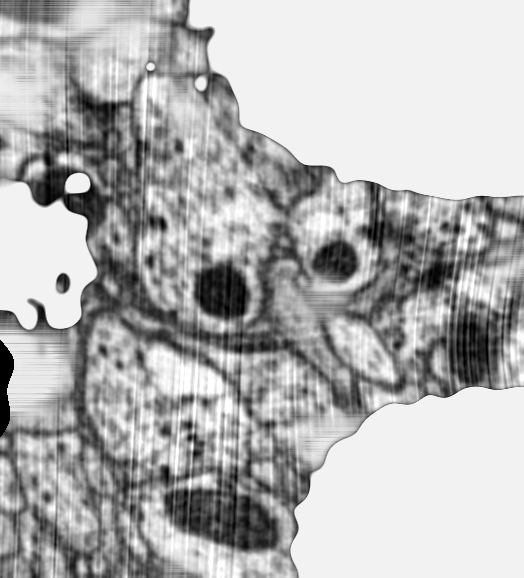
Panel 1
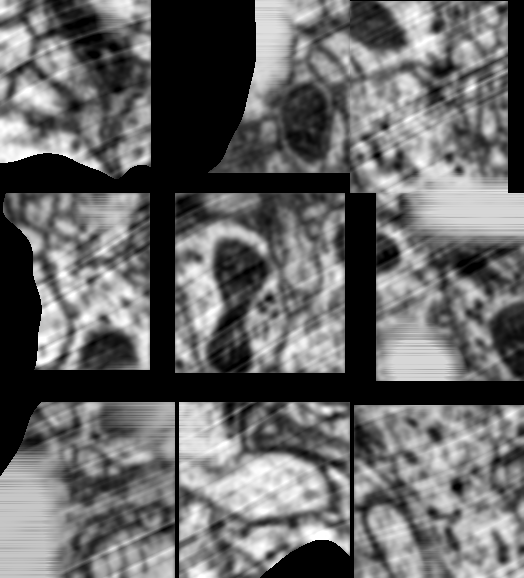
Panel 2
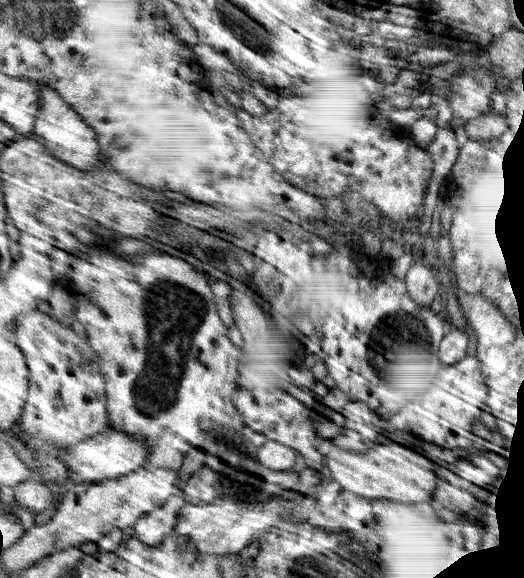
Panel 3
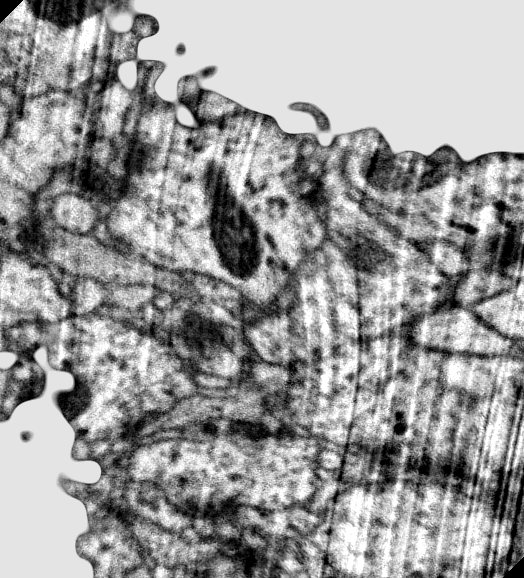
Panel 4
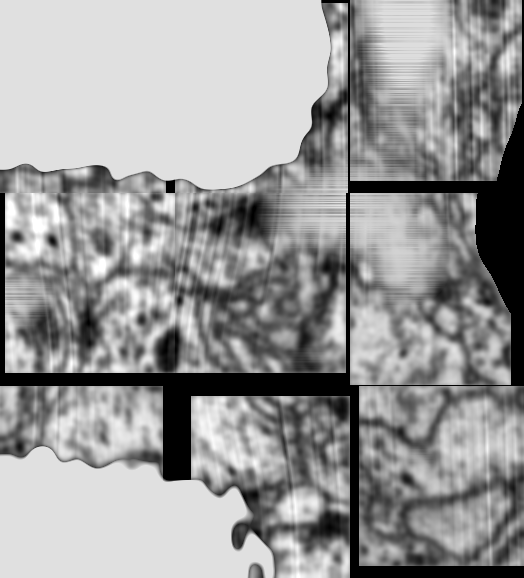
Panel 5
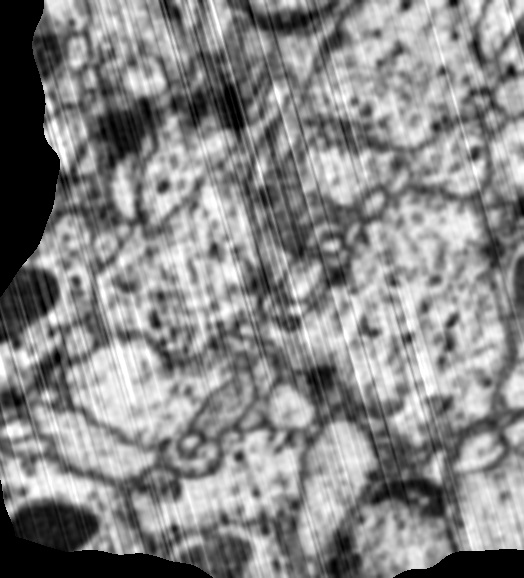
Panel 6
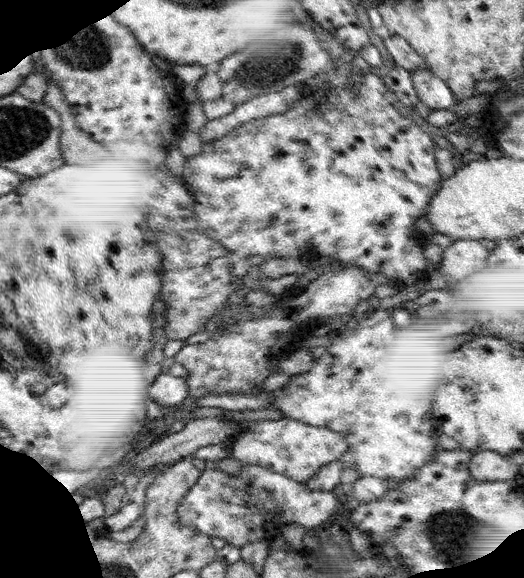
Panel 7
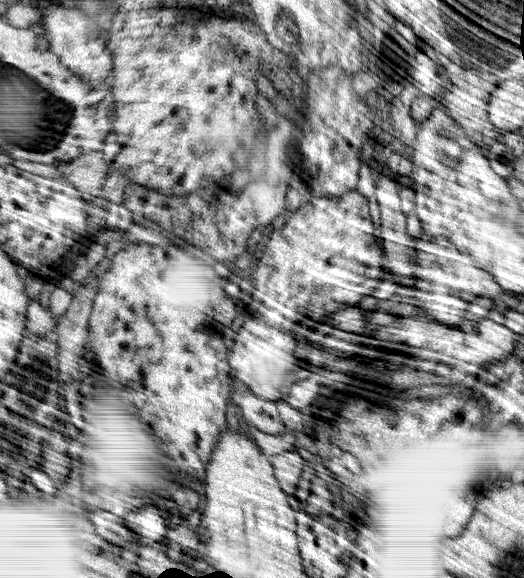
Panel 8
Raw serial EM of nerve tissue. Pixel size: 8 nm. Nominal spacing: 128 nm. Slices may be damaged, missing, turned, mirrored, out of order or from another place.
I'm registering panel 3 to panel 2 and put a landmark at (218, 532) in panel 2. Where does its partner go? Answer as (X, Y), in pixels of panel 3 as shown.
(329, 507)

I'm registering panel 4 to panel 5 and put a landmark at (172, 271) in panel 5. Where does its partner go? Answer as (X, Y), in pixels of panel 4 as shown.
(300, 302)

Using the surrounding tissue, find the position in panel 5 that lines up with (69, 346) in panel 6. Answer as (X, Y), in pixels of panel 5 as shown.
(514, 403)

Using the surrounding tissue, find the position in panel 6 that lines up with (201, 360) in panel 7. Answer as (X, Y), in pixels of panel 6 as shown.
(287, 139)

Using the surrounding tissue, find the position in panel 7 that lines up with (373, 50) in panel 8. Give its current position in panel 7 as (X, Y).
(89, 473)

